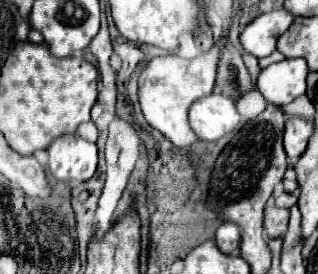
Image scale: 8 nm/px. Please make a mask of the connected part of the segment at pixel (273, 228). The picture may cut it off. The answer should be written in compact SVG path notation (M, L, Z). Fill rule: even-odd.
M269 205L265 209L265 231L271 239L281 237L287 231L287 223L289 223L289 209L281 209L275 205Z

